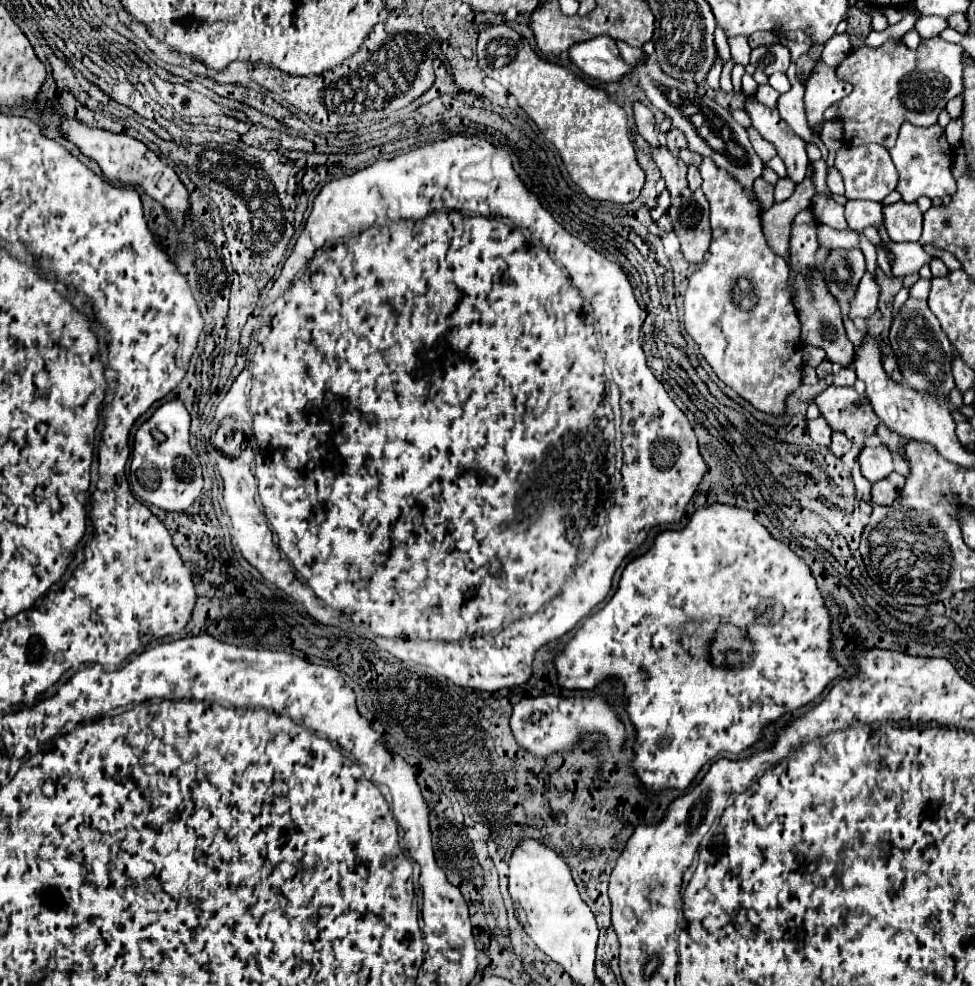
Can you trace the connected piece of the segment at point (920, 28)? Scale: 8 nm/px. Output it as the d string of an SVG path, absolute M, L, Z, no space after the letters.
M921 16L915 22L915 30L919 32L921 38L935 38L945 28L947 28L947 22L941 16Z

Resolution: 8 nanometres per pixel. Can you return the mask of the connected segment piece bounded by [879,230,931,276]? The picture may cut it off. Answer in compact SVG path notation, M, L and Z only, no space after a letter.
M879 230L883 242L887 244L887 248L895 254L895 264L893 264L893 274L895 276L909 276L921 270L921 266L931 262L931 256L919 246L919 242L907 242L907 244L895 244L895 242L887 242L887 234L885 230Z

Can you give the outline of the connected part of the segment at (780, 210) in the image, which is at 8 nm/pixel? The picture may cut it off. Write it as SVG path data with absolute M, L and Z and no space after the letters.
M811 168L807 172L807 178L801 184L797 184L797 192L789 200L781 204L773 204L769 210L763 212L763 218L761 218L763 234L769 248L781 258L785 258L787 264L791 264L791 256L789 256L791 222L801 210L807 210L811 206L811 198L815 196L815 188L809 180L809 174L811 174Z

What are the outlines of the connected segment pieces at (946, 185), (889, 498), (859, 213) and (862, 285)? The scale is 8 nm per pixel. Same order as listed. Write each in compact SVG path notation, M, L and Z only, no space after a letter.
M905 122L899 130L897 144L889 150L889 154L899 172L897 192L901 194L903 202L917 202L917 198L921 196L943 198L955 194L957 186L955 186L955 178L951 176L953 152L945 138L945 128L941 128L937 122L927 128L917 128L911 122Z
M891 472L887 478L879 480L877 484L873 484L873 502L875 504L893 504L897 500L897 494L903 490L905 486L905 476L897 474L897 472Z
M849 200L845 206L845 218L851 230L861 232L865 226L883 226L881 218L881 204L879 202L869 202L869 200Z
M867 272L855 290L853 302L849 302L849 320L871 318L877 308L877 298L879 298L879 286L873 280L873 276Z

